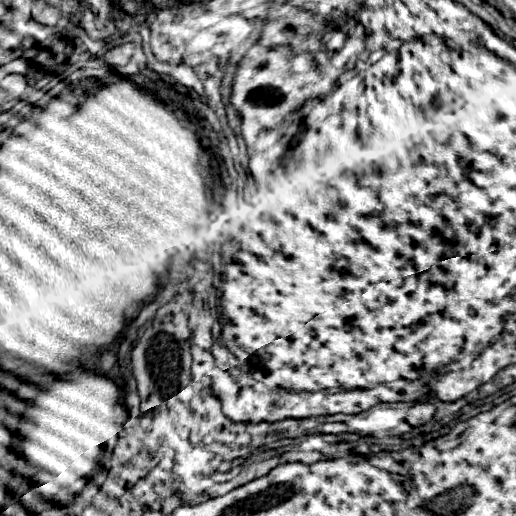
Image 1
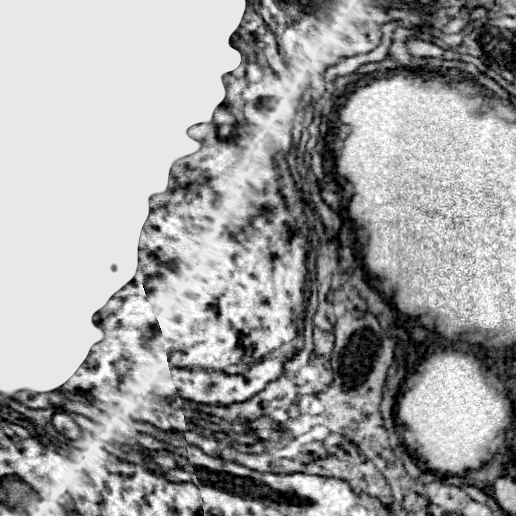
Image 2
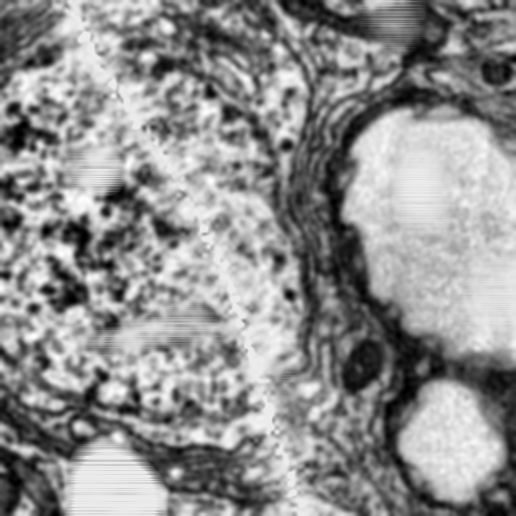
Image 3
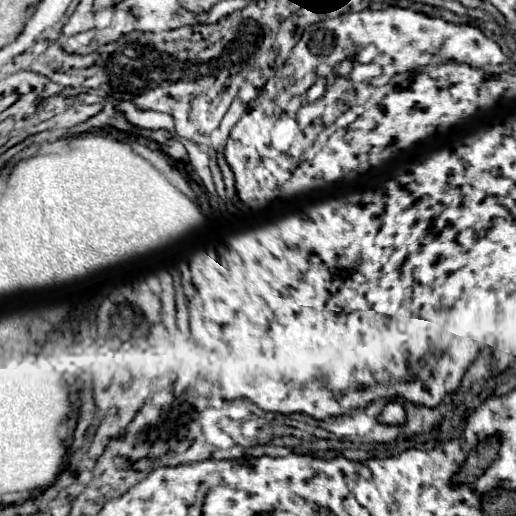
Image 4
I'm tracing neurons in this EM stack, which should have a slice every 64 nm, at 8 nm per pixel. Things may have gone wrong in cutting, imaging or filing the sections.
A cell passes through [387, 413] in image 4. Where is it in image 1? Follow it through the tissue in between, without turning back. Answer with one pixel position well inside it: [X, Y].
[420, 413]

